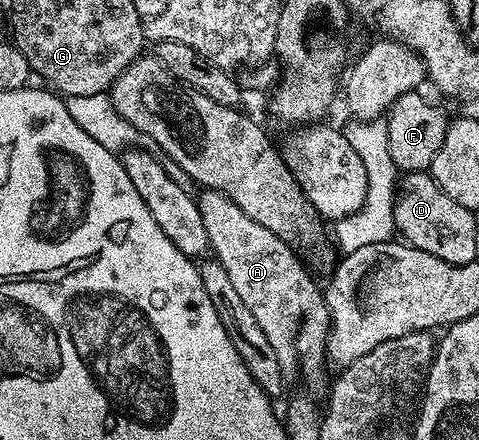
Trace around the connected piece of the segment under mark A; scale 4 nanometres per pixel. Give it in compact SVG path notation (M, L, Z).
M202 190L196 199L204 230L208 230L213 255L228 270L228 279L247 304L248 310L260 322L260 330L268 334L272 350L280 362L283 373L298 368L302 380L310 388L325 389L326 341L330 338L330 312L326 309L323 289L306 273L303 257L291 245L284 243L272 230L254 222L222 192Z

